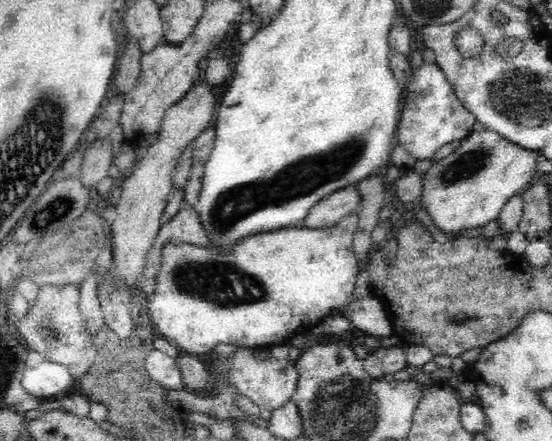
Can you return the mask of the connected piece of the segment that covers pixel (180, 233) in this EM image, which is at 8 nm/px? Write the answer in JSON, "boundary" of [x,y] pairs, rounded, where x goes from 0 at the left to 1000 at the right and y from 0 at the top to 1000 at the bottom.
{"boundary":[[[344,467],[333,472],[304,508],[293,512],[286,540],[279,544],[279,553],[268,571],[268,585],[264,585],[264,608],[261,608],[261,630],[264,635],[283,630],[283,621],[290,617],[290,580],[293,580],[293,562],[301,558],[301,549],[373,562],[384,544],[370,526],[359,481]]]}

